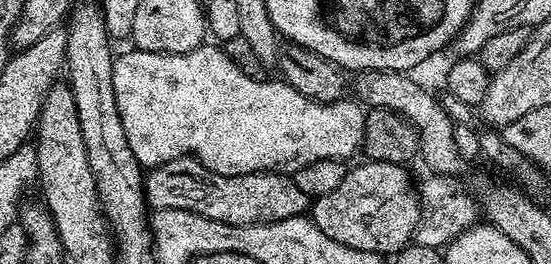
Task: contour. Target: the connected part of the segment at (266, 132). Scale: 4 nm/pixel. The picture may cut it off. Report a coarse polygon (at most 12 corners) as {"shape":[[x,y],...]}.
{"shape":[[204,42],[116,55],[144,169],[294,174],[363,147],[358,99],[311,100]]}

